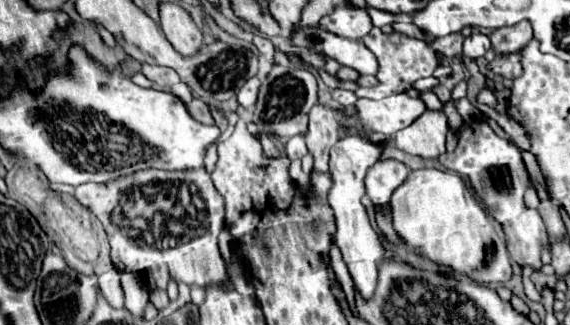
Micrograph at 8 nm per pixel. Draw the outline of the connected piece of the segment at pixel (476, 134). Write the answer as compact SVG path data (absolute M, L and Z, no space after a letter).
M475 121L461 127L457 149L453 153L443 153L439 161L447 169L457 171L459 175L467 175L471 179L471 185L479 193L481 201L503 225L511 259L517 261L521 267L541 271L541 249L549 247L549 235L539 211L527 209L527 205L523 203L523 193L529 185L529 173L525 169L519 149L511 141L497 137L487 121Z

